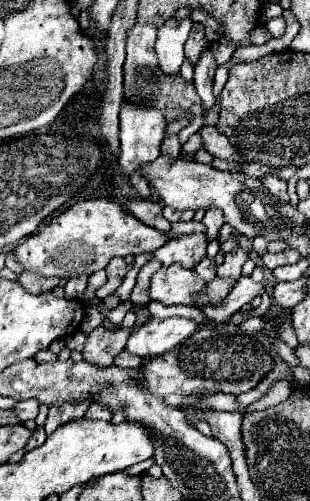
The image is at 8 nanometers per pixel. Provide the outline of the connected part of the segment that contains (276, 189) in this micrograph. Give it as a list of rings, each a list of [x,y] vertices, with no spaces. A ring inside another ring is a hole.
[[[269,173],[269,175],[261,177],[261,181],[263,181],[263,185],[265,185],[275,197],[279,197],[283,203],[289,201],[289,195],[287,195],[287,183],[285,183],[283,179],[279,179],[275,173]]]

